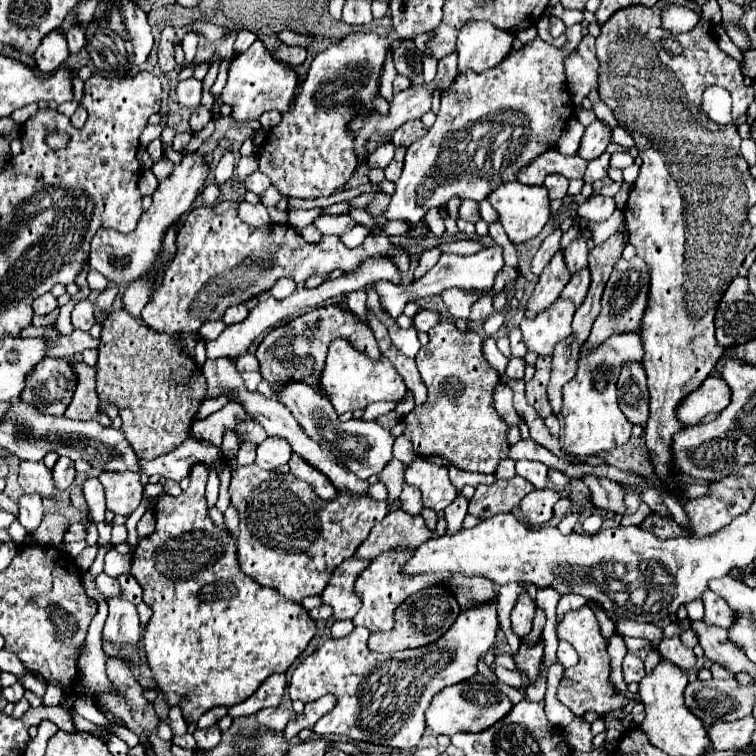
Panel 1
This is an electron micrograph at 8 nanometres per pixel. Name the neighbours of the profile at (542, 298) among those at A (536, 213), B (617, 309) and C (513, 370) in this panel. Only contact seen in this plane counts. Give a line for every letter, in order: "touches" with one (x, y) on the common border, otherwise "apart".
A: apart
B: apart
C: apart

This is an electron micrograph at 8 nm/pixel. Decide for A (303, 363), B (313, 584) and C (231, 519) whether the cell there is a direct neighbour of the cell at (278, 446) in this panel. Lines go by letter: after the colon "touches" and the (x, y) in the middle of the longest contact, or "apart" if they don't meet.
A: apart
B: touches (264, 468)
C: apart

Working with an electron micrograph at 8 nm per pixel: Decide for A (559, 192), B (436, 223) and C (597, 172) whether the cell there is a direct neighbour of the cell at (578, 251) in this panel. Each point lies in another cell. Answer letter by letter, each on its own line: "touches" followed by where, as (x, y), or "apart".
A: apart
B: apart
C: apart

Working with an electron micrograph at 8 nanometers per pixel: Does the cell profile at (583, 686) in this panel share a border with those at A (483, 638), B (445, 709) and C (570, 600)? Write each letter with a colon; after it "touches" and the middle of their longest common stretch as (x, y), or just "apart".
A: apart
B: apart
C: touches (569, 611)

